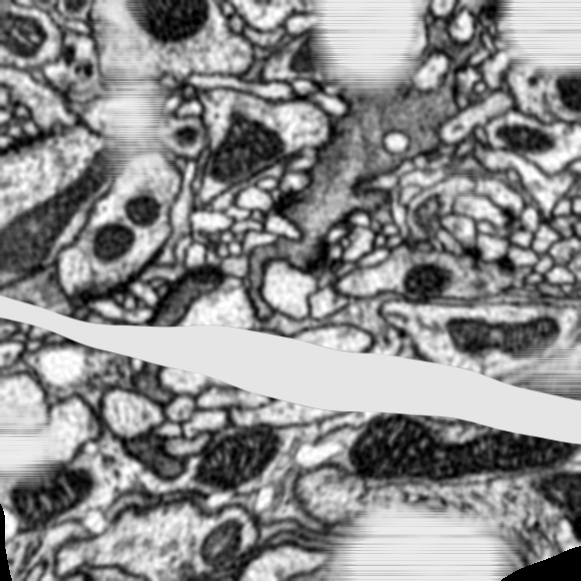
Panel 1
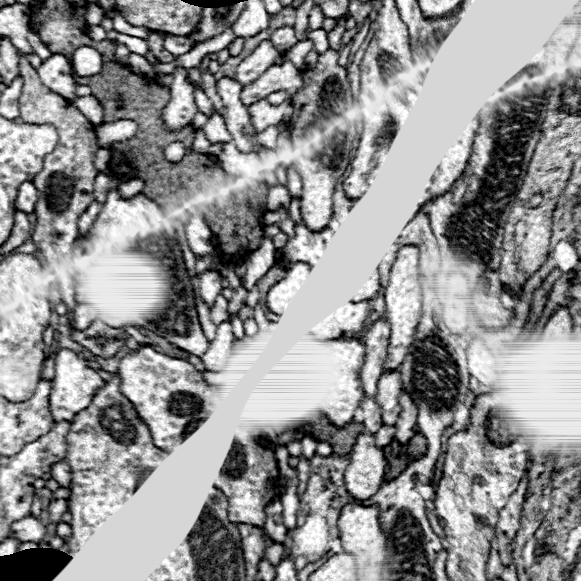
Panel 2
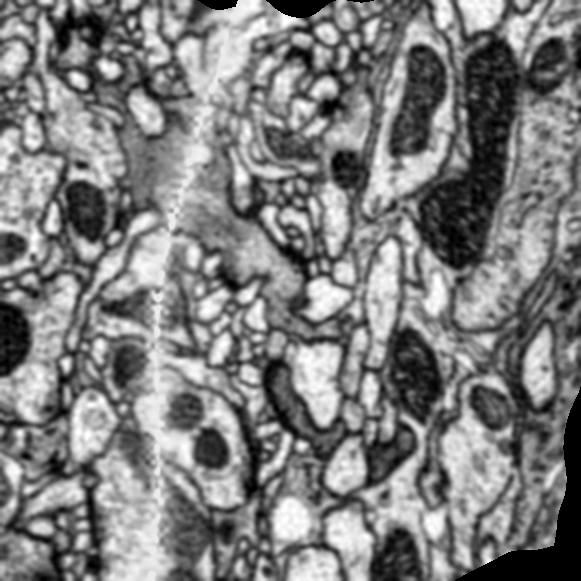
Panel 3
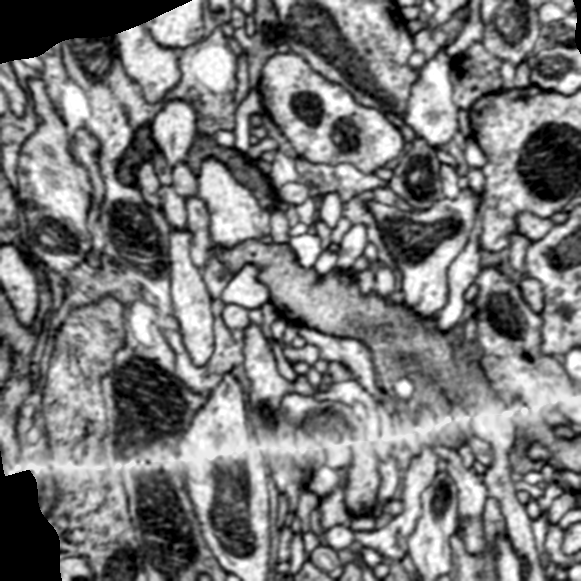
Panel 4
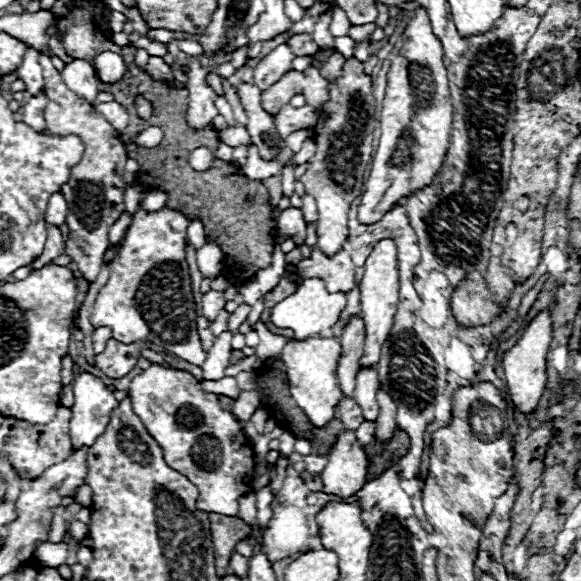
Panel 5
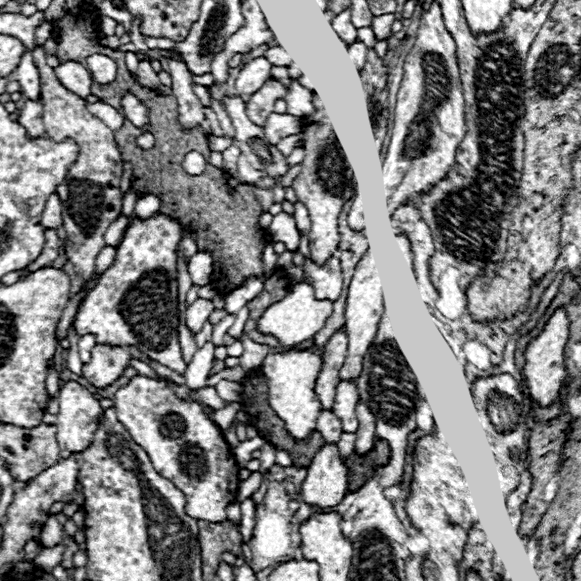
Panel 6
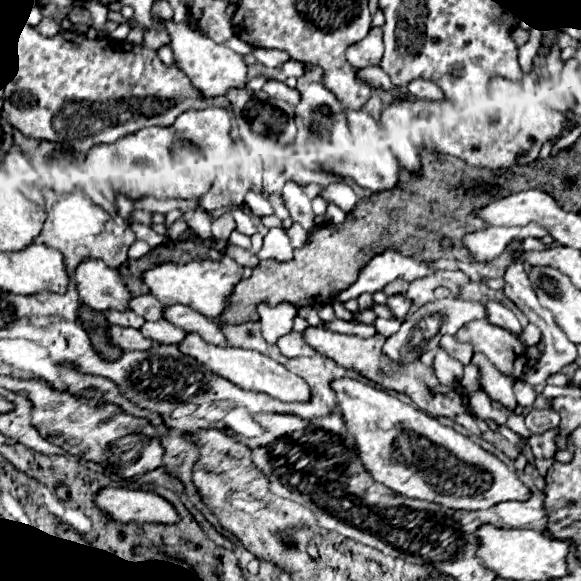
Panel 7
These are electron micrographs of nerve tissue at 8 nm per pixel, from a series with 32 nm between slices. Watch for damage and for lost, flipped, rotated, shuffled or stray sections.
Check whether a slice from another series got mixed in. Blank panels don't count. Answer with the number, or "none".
none

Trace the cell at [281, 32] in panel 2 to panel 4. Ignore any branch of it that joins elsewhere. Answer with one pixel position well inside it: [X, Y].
[364, 522]

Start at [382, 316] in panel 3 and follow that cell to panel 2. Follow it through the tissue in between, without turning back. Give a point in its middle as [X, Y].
[403, 296]

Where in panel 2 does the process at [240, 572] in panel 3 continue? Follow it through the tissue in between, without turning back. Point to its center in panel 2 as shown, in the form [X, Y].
[267, 573]

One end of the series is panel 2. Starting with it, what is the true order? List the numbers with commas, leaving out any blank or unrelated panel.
2, 5, 6, 1, 3, 4, 7

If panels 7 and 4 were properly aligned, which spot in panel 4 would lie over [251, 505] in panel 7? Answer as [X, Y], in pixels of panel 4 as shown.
[78, 374]

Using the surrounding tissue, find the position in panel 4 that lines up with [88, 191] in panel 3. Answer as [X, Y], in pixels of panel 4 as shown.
[508, 331]

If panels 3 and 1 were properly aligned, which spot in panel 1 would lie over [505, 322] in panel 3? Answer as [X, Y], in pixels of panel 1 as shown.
[312, 521]

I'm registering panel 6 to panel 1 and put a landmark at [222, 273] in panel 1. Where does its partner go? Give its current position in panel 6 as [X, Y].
[255, 371]

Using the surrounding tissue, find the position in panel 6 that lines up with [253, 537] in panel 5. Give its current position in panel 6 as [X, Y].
[238, 544]

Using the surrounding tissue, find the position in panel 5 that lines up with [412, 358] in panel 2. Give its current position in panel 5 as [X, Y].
[387, 351]

